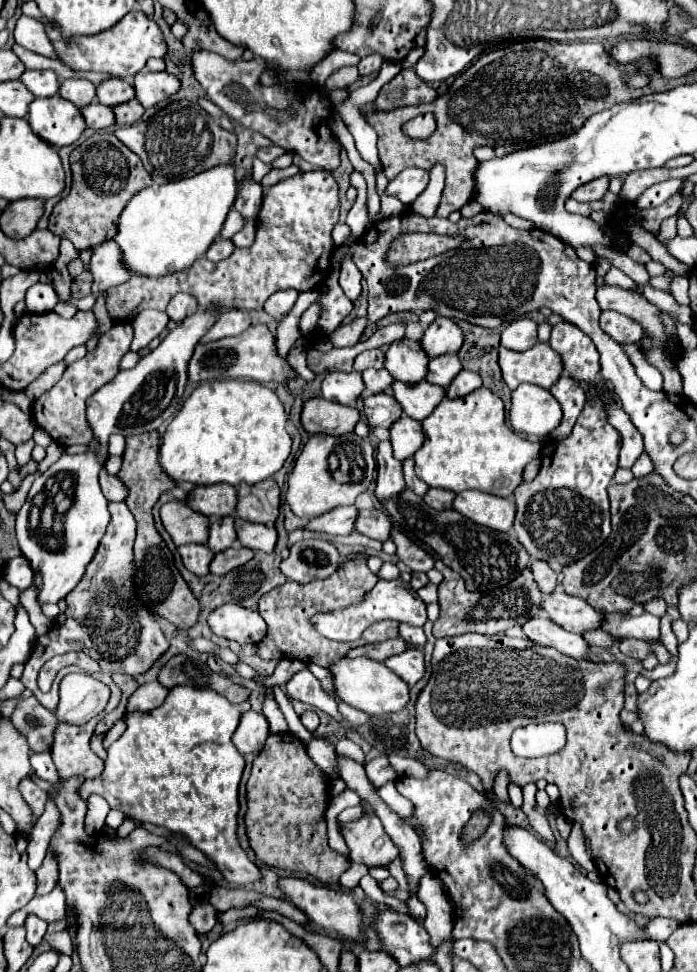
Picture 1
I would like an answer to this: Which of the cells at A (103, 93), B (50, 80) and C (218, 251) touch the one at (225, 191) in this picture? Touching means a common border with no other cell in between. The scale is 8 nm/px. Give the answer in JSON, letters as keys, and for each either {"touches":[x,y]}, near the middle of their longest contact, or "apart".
{"A":"apart","B":"apart","C":{"touches":[210,245]}}

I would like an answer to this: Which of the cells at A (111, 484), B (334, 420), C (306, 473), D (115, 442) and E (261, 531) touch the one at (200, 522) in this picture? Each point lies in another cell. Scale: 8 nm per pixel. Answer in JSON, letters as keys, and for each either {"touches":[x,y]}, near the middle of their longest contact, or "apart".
{"A":"apart","B":"apart","C":"apart","D":"apart","E":"apart"}

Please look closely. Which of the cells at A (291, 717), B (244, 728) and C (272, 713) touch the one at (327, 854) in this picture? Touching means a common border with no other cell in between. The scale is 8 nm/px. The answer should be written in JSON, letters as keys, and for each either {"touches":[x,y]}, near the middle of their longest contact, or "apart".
{"A":{"touches":[297,737]},"B":{"touches":[263,746]},"C":{"touches":[279,733]}}

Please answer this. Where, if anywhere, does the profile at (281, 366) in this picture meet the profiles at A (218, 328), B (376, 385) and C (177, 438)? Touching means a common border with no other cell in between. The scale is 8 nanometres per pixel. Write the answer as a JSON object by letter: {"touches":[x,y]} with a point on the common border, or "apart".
{"A":{"touches":[226,337]},"B":"apart","C":{"touches":[234,378]}}

